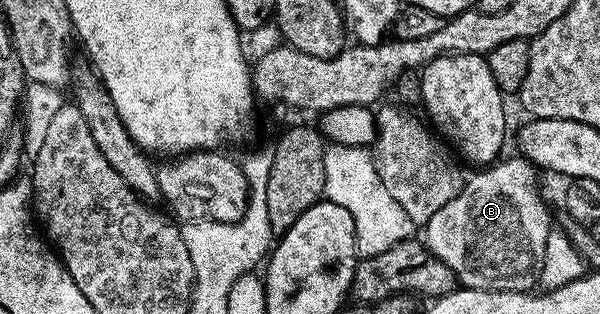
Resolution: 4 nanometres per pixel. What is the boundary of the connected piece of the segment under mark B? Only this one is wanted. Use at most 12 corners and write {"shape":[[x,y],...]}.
{"shape":[[484,167],[427,217],[469,288],[531,292],[551,212],[537,169]]}

